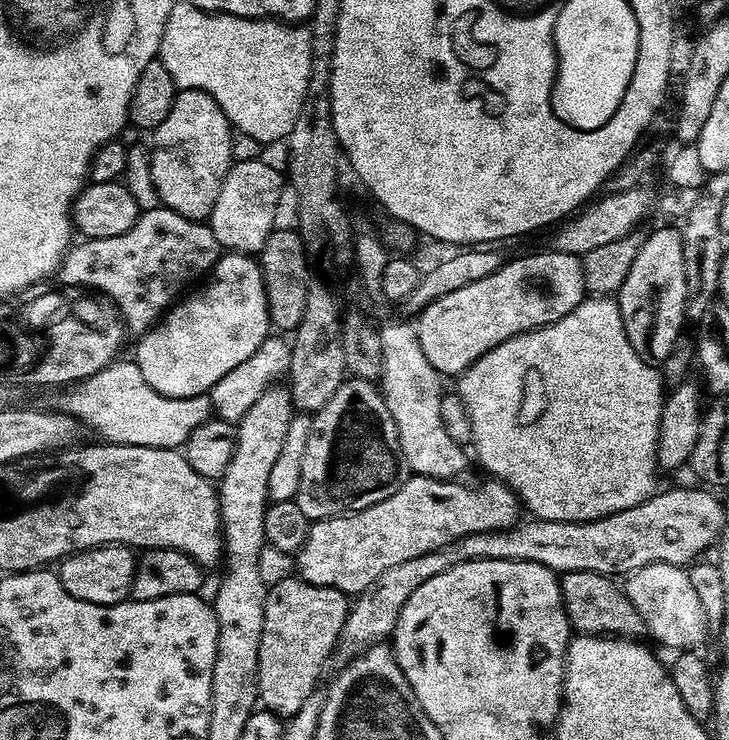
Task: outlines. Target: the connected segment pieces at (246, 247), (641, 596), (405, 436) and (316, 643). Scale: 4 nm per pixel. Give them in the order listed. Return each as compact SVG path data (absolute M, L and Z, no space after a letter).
M237 159L222 182L222 190L218 190L218 202L214 202L210 217L214 238L218 238L221 249L260 253L262 246L266 246L266 238L270 238L273 228L277 227L276 207L284 190L286 192L286 180L281 169L279 172L264 160Z
M647 564L627 577L626 595L632 607L642 614L647 635L653 636L660 644L668 648L696 648L710 631L706 614L702 610L702 602L698 602L698 593L691 584L687 571L678 564Z
M409 322L409 324L392 324L389 328L386 326L380 328L380 340L382 342L382 374L378 381L378 387L380 389L380 395L383 396L386 402L386 410L390 410L390 414L394 418L394 426L398 430L398 442L400 443L400 449L404 455L404 463L415 475L429 476L435 480L455 480L463 477L464 467L468 464L468 456L465 449L458 442L454 442L454 438L450 438L450 434L446 434L446 430L442 427L442 418L438 418L438 409L442 406L440 401L441 396L445 395L446 388L443 388L442 377L440 373L434 370L434 366L430 366L430 358L426 358L426 354L422 354L422 342L418 342L418 334L416 333L415 323Z
M292 574L269 587L258 646L259 703L267 711L281 718L293 716L314 695L320 671L335 653L349 607L349 593L314 586Z

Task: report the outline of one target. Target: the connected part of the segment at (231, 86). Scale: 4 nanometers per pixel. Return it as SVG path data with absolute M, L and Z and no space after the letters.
M178 2L166 20L158 58L162 66L170 70L170 78L174 78L177 89L193 88L210 94L237 133L245 132L260 144L272 144L275 140L287 141L290 130L294 130L294 122L298 122L310 82L312 34L296 22L271 18L251 20L225 12L207 12L190 2Z

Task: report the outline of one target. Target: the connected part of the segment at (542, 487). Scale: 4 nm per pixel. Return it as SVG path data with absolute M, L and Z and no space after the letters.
M585 298L577 308L570 310L558 322L547 324L545 328L535 328L532 332L523 332L482 354L465 372L458 377L458 394L470 414L470 430L472 431L471 447L476 448L476 456L485 468L489 477L501 480L509 490L520 499L521 505L528 508L533 517L550 522L590 522L598 518L606 518L610 514L618 514L622 510L630 510L642 502L655 496L656 485L656 447L658 446L658 430L662 418L662 406L666 395L661 369L648 363L630 346L624 329L624 319L620 317L620 305L612 298Z

